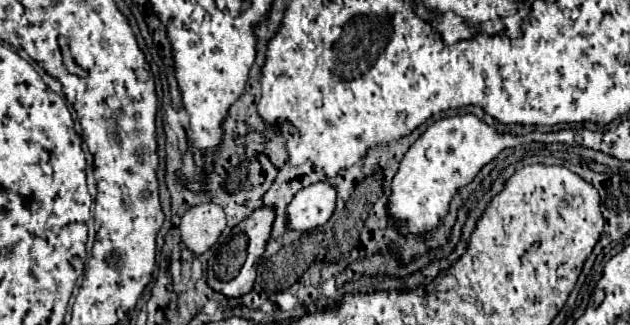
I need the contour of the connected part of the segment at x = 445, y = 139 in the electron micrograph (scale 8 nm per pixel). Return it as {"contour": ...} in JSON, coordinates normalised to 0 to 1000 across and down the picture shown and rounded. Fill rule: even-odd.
{"contour":[[[751,348],[719,354],[697,366],[678,391],[678,403],[652,446],[643,471],[630,538],[624,545],[617,655],[624,674],[637,680],[637,717],[675,717],[697,692],[700,668],[710,655],[713,618],[732,569],[741,569],[760,520],[786,489],[802,452],[817,452],[824,440],[859,434],[878,440],[890,434],[887,409],[856,409],[843,403],[837,415],[792,409],[786,391],[773,385]]]}

